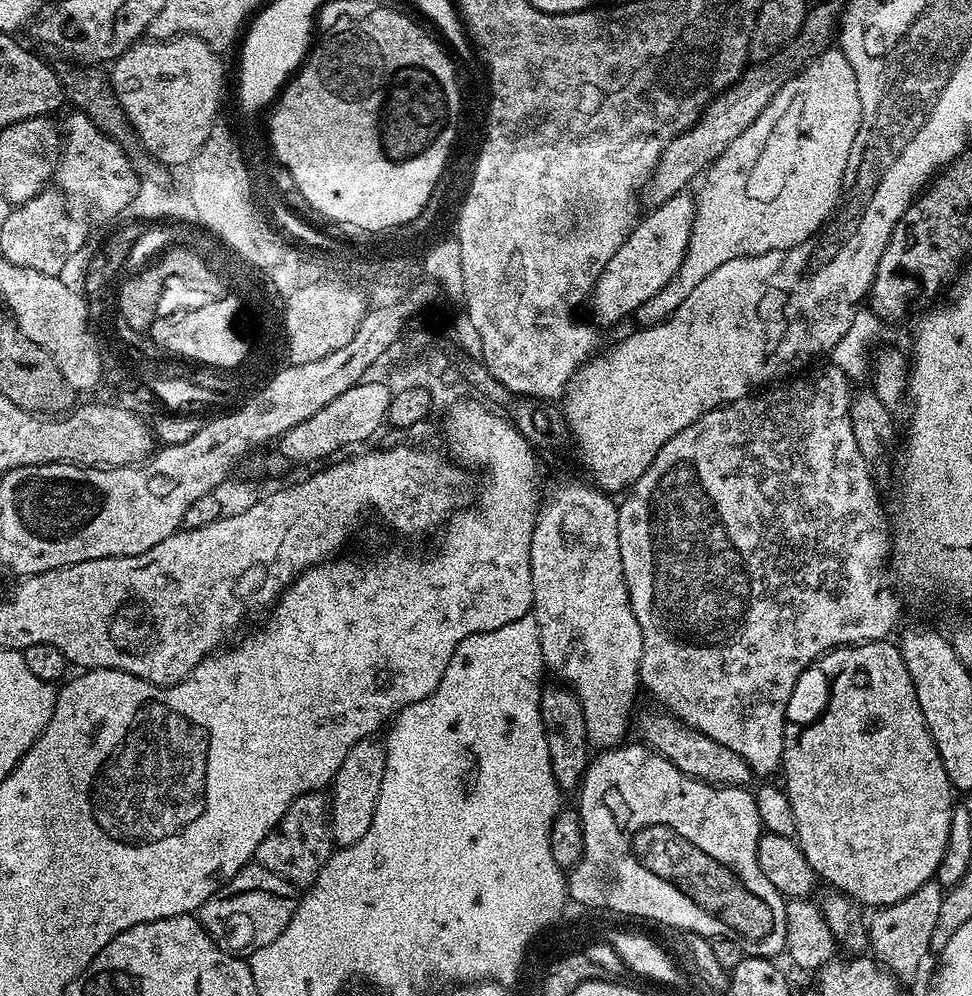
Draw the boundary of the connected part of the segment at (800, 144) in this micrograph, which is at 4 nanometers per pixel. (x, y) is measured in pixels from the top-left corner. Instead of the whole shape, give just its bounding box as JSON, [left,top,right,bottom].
[634,50,862,326]

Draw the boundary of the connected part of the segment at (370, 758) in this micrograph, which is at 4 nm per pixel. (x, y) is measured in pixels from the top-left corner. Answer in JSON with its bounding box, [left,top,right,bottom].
[330,738,386,846]

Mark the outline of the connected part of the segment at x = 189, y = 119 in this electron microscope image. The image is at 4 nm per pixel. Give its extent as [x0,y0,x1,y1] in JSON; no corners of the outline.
[110,36,224,165]

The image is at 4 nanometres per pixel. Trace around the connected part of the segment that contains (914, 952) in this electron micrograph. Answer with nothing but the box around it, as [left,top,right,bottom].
[868,882,945,978]

